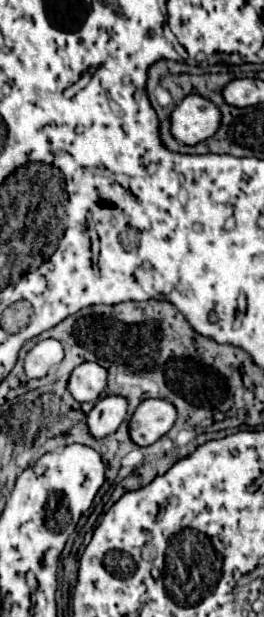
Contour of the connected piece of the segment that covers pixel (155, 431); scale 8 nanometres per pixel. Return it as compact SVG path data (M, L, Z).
M162 398L144 400L130 420L130 436L138 446L150 446L176 422L176 408Z

